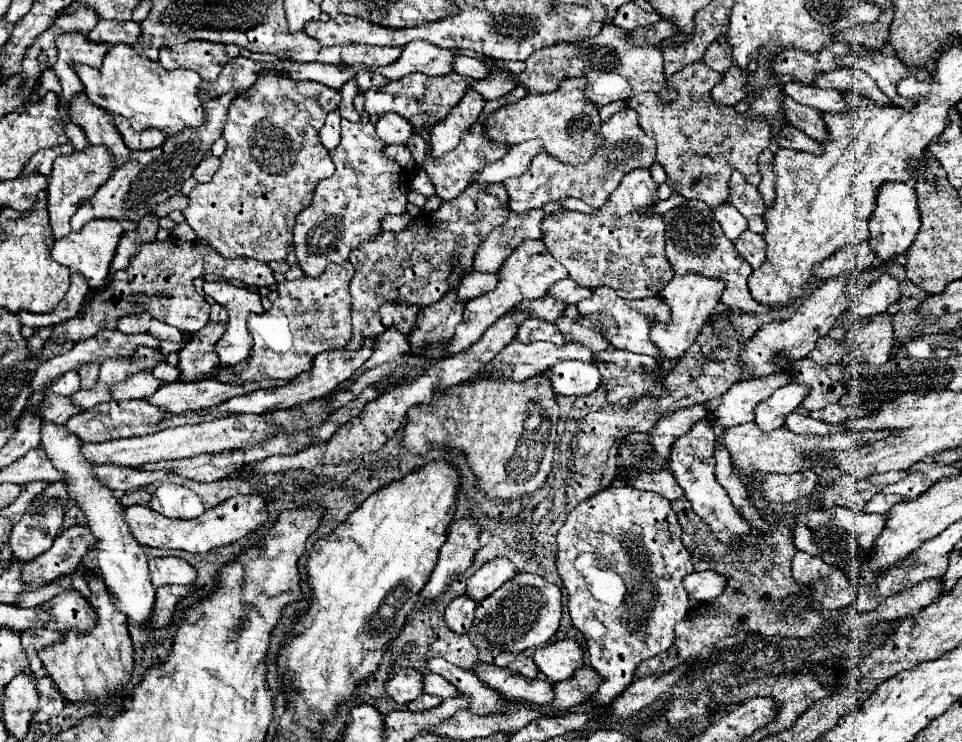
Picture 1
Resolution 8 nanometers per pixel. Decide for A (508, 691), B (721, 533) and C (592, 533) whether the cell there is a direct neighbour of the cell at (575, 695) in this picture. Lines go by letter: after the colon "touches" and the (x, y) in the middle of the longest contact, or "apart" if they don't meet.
A: touches (553, 694)
B: apart
C: touches (600, 681)

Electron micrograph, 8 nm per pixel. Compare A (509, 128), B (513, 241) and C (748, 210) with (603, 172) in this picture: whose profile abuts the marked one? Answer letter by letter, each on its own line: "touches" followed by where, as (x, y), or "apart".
A: touches (580, 163)
B: touches (525, 212)
C: apart

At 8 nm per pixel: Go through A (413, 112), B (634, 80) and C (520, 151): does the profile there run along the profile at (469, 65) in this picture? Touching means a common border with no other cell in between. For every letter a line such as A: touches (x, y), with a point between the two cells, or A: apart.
A: touches (463, 74)
B: touches (486, 68)
C: apart

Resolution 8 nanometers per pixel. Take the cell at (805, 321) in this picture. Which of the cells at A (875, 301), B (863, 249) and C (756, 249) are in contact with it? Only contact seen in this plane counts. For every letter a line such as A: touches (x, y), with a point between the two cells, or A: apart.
A: touches (859, 281)
B: touches (852, 273)
C: apart

